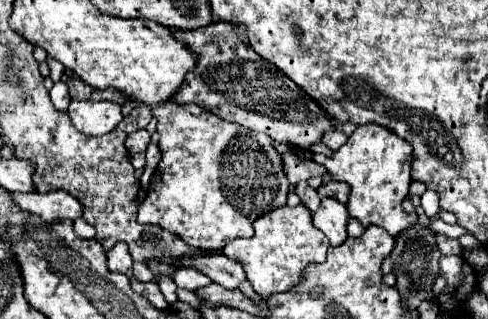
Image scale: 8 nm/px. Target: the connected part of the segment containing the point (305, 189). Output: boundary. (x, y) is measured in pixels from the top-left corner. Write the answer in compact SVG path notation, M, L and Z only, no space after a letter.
M298 182L294 192L300 196L302 204L304 204L312 214L318 210L318 206L320 206L320 194L318 194L308 182Z

